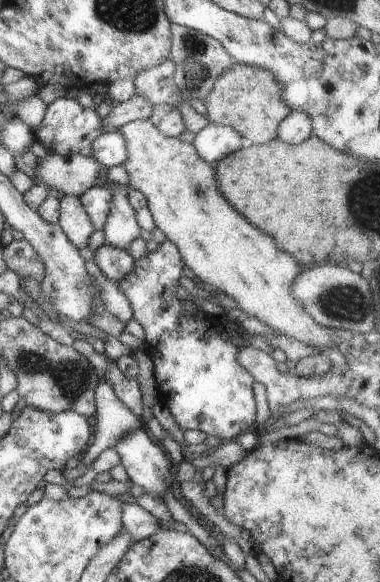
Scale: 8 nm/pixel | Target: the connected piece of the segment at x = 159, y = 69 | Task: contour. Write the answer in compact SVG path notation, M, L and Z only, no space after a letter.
M170 57L158 66L142 70L133 80L137 94L153 105L177 106L184 103L182 92L173 81L174 73L175 64Z

